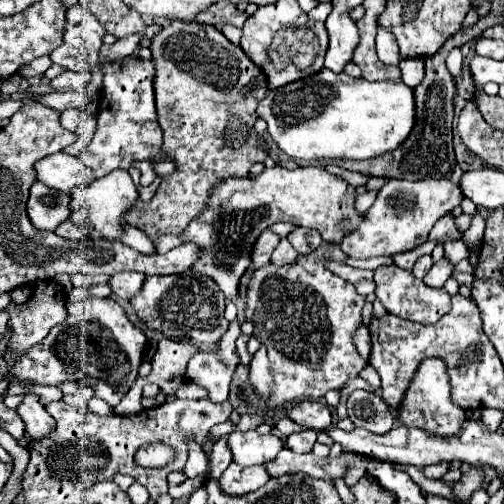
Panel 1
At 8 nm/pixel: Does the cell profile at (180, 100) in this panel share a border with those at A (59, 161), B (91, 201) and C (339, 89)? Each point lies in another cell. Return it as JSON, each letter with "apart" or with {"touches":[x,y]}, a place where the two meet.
{"A":"apart","B":{"touches":[128,209]},"C":{"touches":[259,102]}}

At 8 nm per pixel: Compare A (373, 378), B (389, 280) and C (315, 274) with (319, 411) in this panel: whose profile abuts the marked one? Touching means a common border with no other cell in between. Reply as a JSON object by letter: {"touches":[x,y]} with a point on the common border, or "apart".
{"A":"apart","B":"apart","C":{"touches":[303,400]}}

